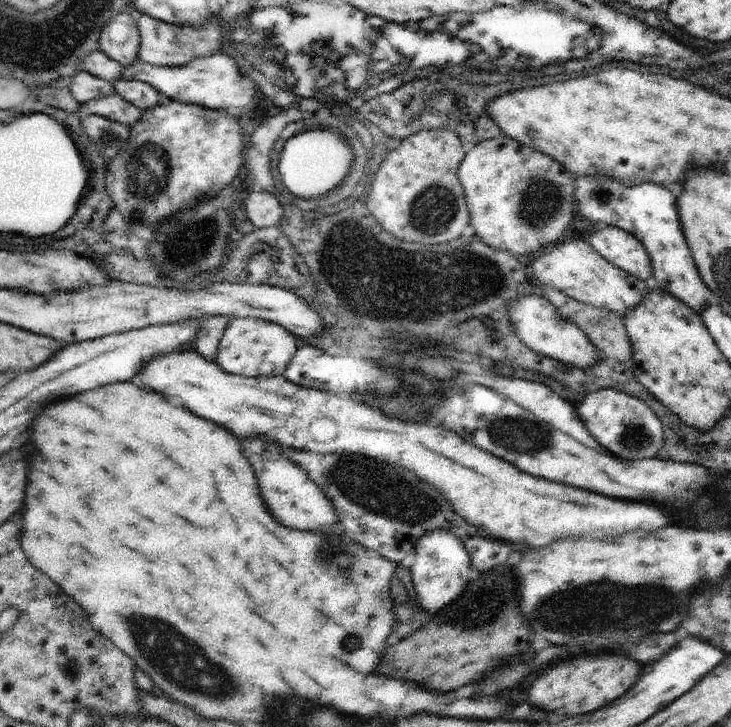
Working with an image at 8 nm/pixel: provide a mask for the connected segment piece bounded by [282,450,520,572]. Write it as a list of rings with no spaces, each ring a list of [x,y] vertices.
[[[284,450],[282,456],[294,460],[294,464],[300,464],[302,470],[318,485],[319,489],[331,500],[333,509],[339,516],[339,525],[332,526],[334,532],[342,532],[343,536],[361,544],[365,549],[373,554],[383,556],[388,560],[402,562],[406,556],[412,560],[417,541],[427,533],[448,529],[456,535],[465,546],[469,554],[471,566],[480,572],[488,572],[496,564],[504,562],[520,544],[510,544],[504,540],[494,540],[488,536],[482,536],[480,532],[474,532],[472,524],[466,524],[458,516],[458,512],[452,510],[450,500],[444,500],[442,492],[434,488],[432,484],[426,484],[424,480],[418,480],[412,472],[404,468],[394,468],[382,460],[368,460],[360,456],[342,456],[342,454],[316,454],[316,452],[306,452],[306,450]]]

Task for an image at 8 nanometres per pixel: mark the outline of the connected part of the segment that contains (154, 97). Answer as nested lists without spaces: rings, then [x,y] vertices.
[[[120,78],[114,82],[113,90],[124,100],[127,100],[130,104],[137,106],[143,111],[161,104],[161,92],[158,92],[153,86],[144,81]]]

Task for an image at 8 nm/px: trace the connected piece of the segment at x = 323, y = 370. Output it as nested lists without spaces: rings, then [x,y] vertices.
[[[312,344],[297,349],[290,364],[287,364],[286,378],[290,382],[302,384],[302,386],[314,386],[314,388],[320,388],[320,390],[346,392],[346,394],[354,394],[354,392],[356,394],[364,394],[364,392],[388,394],[390,390],[400,388],[400,380],[394,374],[394,370],[392,372],[382,372],[378,366],[374,368],[372,360],[328,355],[325,354],[324,350],[312,346]]]

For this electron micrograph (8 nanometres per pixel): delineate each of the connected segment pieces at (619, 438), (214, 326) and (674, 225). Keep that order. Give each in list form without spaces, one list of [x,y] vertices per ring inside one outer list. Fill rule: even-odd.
[[[600,389],[600,392],[586,396],[584,402],[576,406],[575,412],[584,420],[586,428],[598,440],[598,444],[602,444],[608,452],[622,456],[624,460],[654,458],[664,444],[662,422],[638,396],[614,389]]]
[[[216,315],[207,317],[201,322],[201,326],[197,328],[193,347],[204,355],[204,358],[215,360],[218,344],[231,319],[228,315]]]
[[[592,175],[576,177],[574,186],[578,215],[592,222],[604,222],[607,226],[621,228],[641,241],[652,263],[656,290],[681,300],[699,313],[710,305],[710,289],[702,280],[690,247],[686,244],[678,199],[670,190],[654,183],[626,187],[616,179]]]

